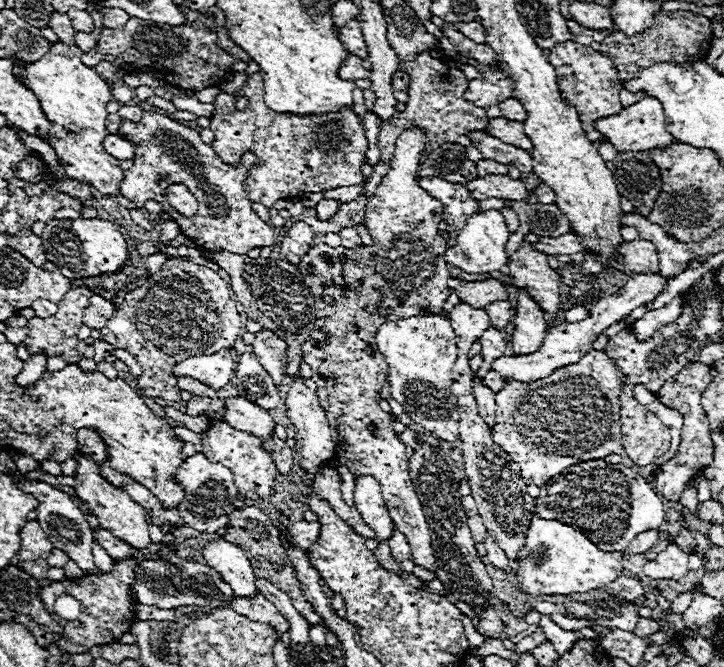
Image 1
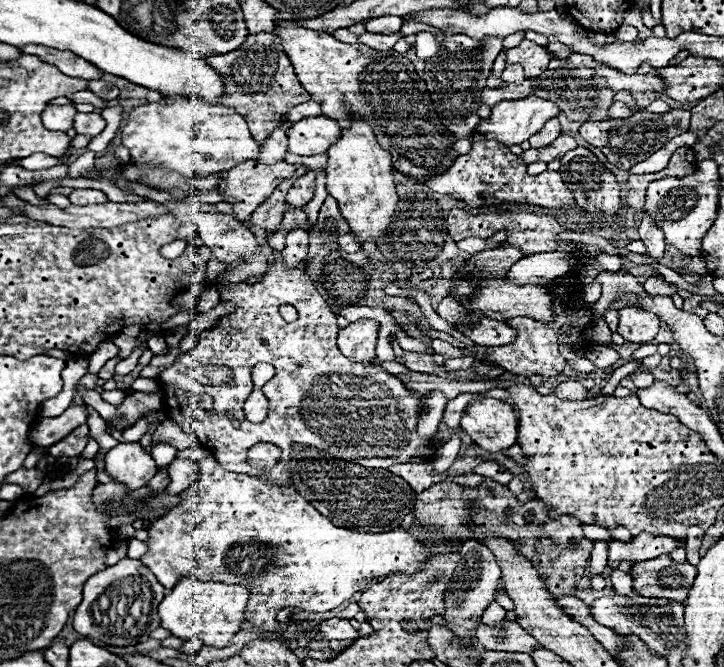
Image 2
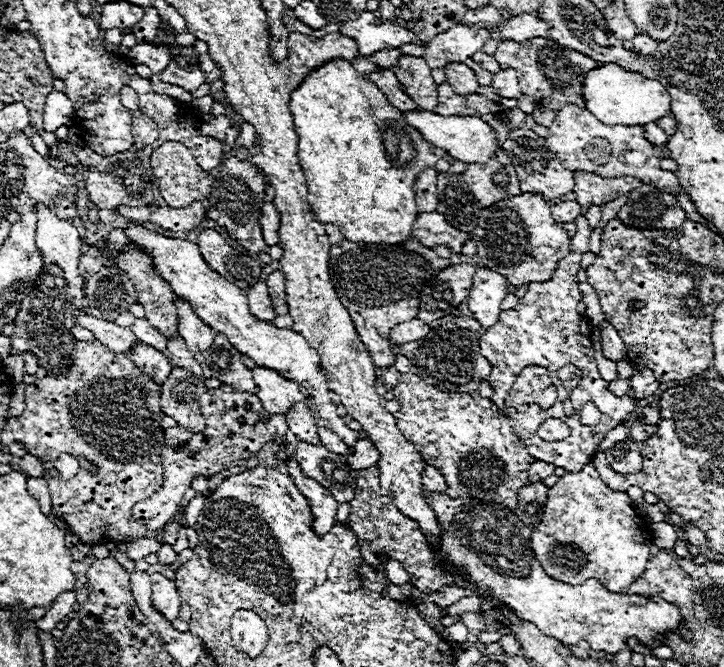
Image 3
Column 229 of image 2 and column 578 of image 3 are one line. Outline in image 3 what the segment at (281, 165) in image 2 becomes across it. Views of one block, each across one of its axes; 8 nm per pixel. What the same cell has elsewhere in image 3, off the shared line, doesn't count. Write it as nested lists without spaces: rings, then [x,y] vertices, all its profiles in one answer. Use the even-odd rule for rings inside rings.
[[[574,172],[576,178],[576,202],[582,206],[582,214],[586,214],[590,204],[602,206],[604,202],[610,202],[610,198],[618,198],[622,194],[628,194],[630,190],[642,186],[642,180],[622,176],[622,178],[600,178],[598,174],[590,172]]]

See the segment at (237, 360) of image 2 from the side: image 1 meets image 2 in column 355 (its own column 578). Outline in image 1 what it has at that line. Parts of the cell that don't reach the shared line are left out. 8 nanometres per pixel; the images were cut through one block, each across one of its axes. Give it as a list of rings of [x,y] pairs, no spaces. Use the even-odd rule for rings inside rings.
[[[590,350],[590,354],[574,366],[554,370],[554,374],[538,382],[528,384],[506,380],[506,386],[496,392],[496,426],[492,426],[492,438],[514,462],[518,462],[526,484],[542,486],[572,464],[606,458],[612,452],[620,454],[628,468],[638,472],[642,478],[648,478],[654,474],[658,464],[666,462],[674,454],[666,452],[660,460],[648,466],[636,466],[624,454],[618,418],[622,384],[624,374],[612,364],[606,352],[598,350]]]

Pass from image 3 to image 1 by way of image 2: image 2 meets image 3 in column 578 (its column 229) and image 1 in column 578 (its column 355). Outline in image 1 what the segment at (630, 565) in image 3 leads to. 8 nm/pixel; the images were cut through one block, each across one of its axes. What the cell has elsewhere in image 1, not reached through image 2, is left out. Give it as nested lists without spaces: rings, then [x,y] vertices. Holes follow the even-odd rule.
[[[532,518],[528,528],[528,544],[524,544],[522,560],[516,574],[516,586],[526,596],[572,596],[610,586],[622,576],[622,552],[602,552],[582,532],[558,520]]]

